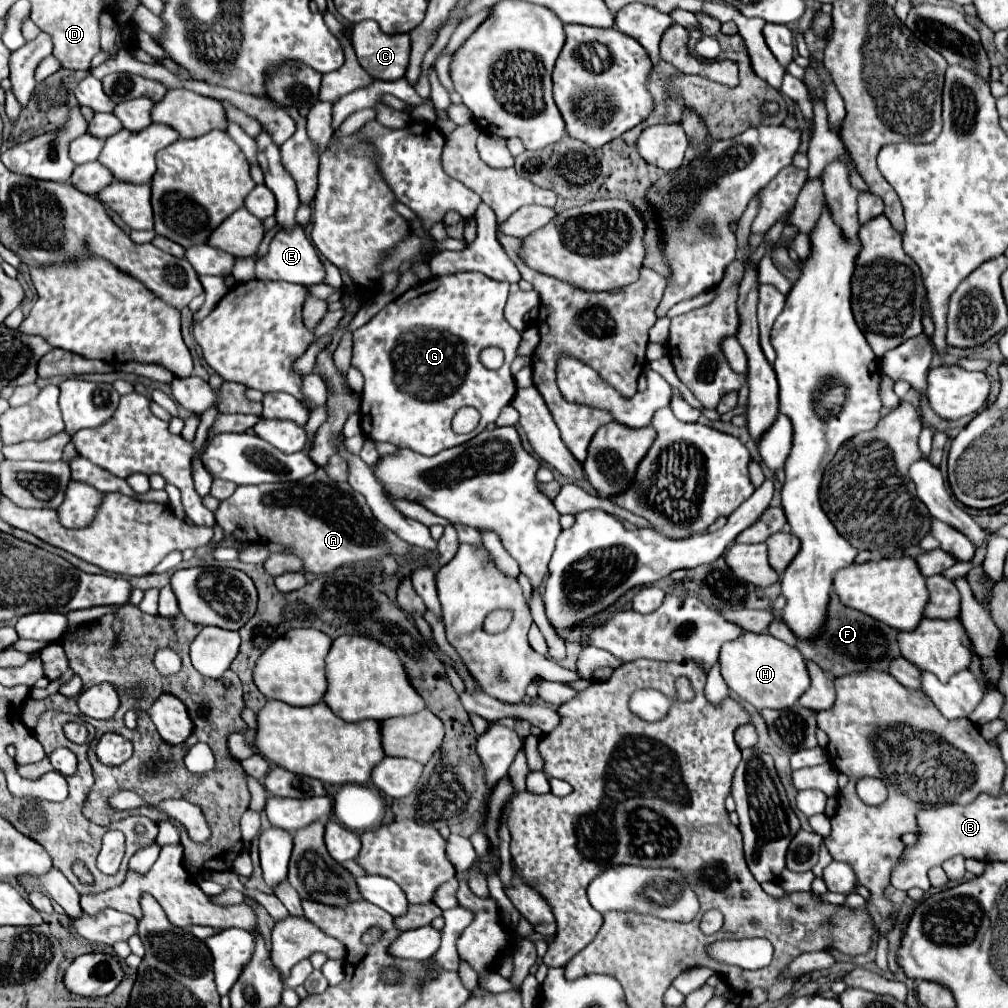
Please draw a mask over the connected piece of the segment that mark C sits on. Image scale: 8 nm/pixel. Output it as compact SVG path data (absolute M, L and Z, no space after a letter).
M361 21L351 29L351 45L359 65L375 79L395 81L409 65L411 41L407 33L387 35L375 21Z

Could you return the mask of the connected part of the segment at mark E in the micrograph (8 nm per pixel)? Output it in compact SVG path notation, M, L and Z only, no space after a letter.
M301 225L295 227L295 231L277 231L273 237L269 251L265 257L257 259L255 267L255 277L257 279L269 279L269 281L289 281L289 283L299 283L299 285L311 285L319 283L325 279L325 267L323 261L315 249L315 245L307 239L305 231Z

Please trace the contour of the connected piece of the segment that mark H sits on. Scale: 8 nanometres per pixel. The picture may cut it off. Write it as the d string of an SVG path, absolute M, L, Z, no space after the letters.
M745 631L737 639L727 641L719 653L719 667L729 689L759 711L793 707L809 689L809 673L803 655L769 633Z

